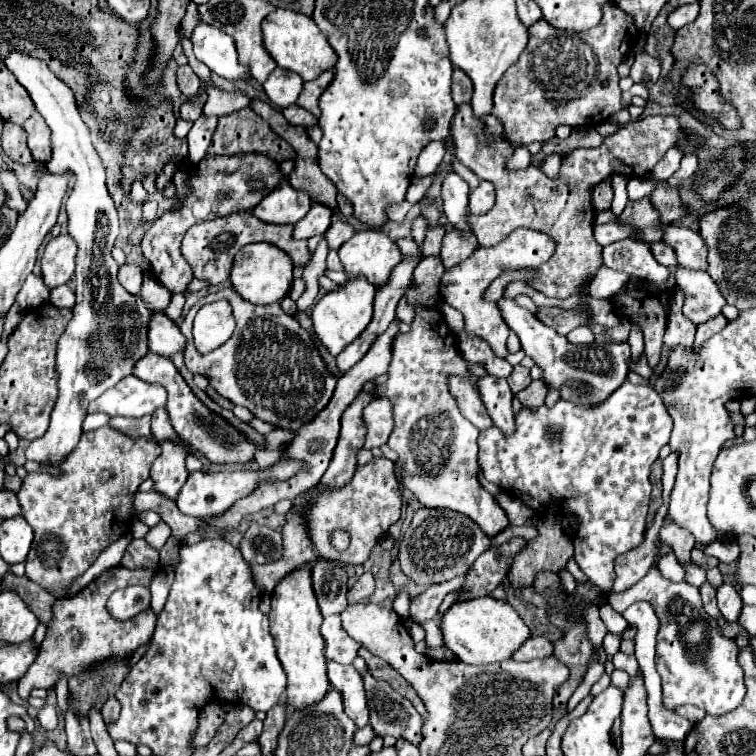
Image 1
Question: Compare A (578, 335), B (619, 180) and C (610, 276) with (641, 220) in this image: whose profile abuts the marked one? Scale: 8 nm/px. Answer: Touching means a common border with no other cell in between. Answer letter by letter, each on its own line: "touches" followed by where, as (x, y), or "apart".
A: apart
B: touches (624, 207)
C: apart

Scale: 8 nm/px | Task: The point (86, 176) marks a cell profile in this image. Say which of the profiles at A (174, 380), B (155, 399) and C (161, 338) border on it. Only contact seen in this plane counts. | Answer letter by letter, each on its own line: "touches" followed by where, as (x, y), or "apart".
A: touches (138, 361)
B: touches (109, 389)
C: touches (148, 332)

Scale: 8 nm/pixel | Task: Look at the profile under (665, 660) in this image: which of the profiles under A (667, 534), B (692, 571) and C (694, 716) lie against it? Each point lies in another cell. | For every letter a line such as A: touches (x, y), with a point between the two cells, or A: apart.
A: touches (667, 542)
B: touches (691, 584)
C: touches (693, 705)

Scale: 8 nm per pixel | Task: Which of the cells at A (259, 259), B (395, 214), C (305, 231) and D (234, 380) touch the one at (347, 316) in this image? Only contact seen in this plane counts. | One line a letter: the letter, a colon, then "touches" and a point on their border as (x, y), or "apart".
A: apart
B: apart
C: apart
D: touches (312, 337)

